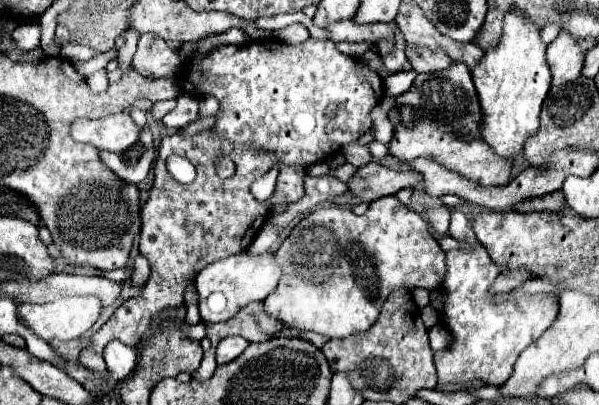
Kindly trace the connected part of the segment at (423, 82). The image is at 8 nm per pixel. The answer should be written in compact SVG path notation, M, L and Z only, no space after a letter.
M453 62L449 70L419 74L411 88L393 100L389 120L395 126L395 134L389 142L389 152L399 162L411 162L421 156L431 158L481 186L503 186L509 182L513 164L493 154L479 134L481 106L471 72L465 64Z

